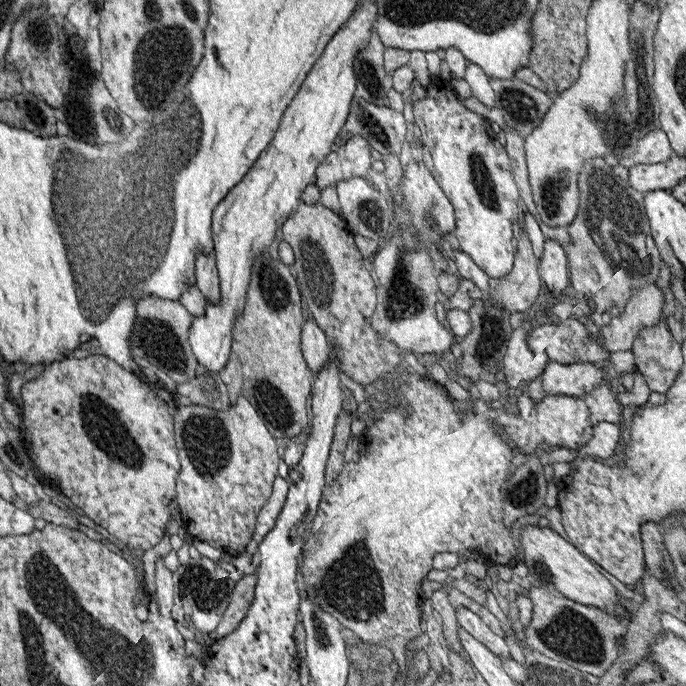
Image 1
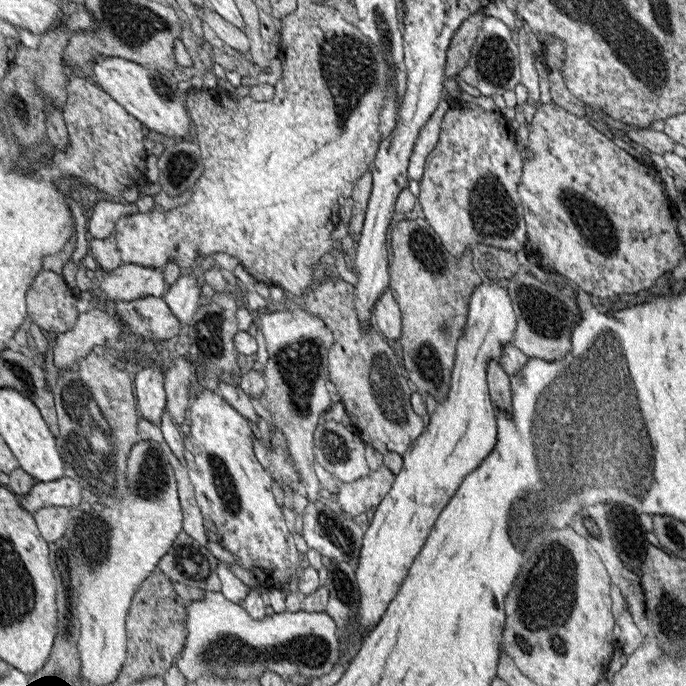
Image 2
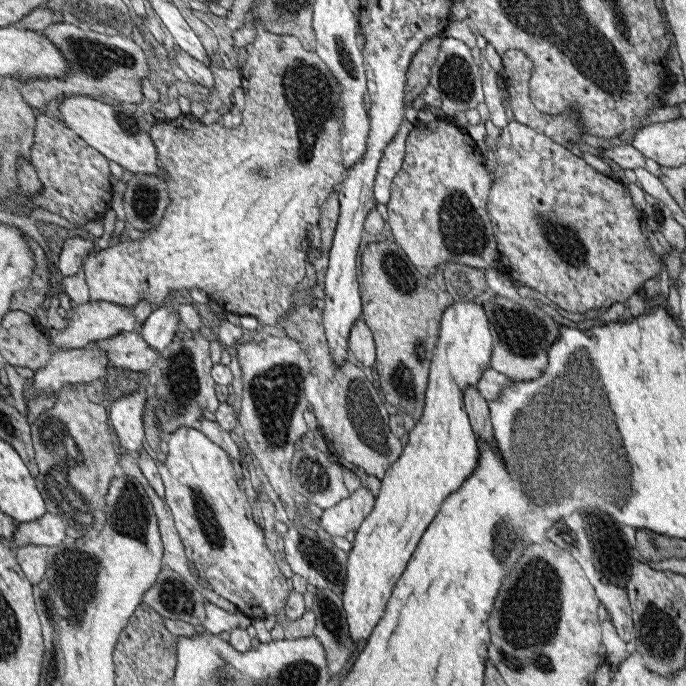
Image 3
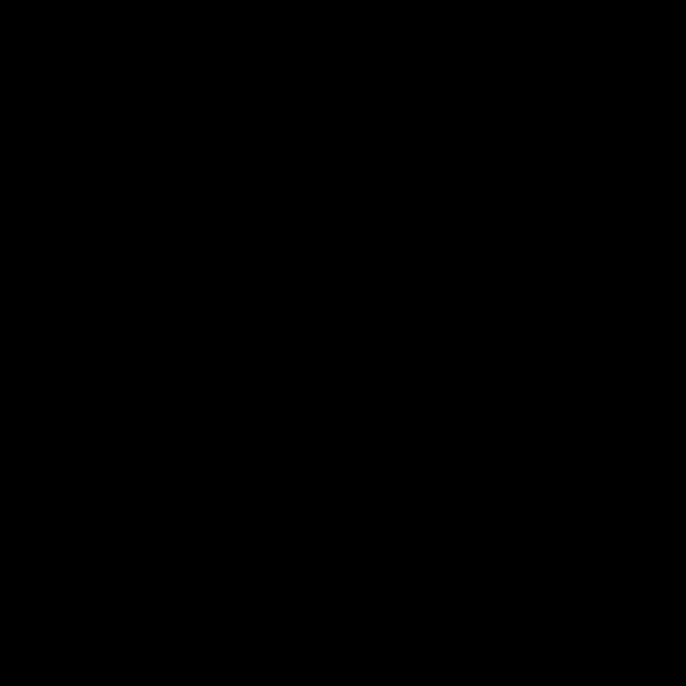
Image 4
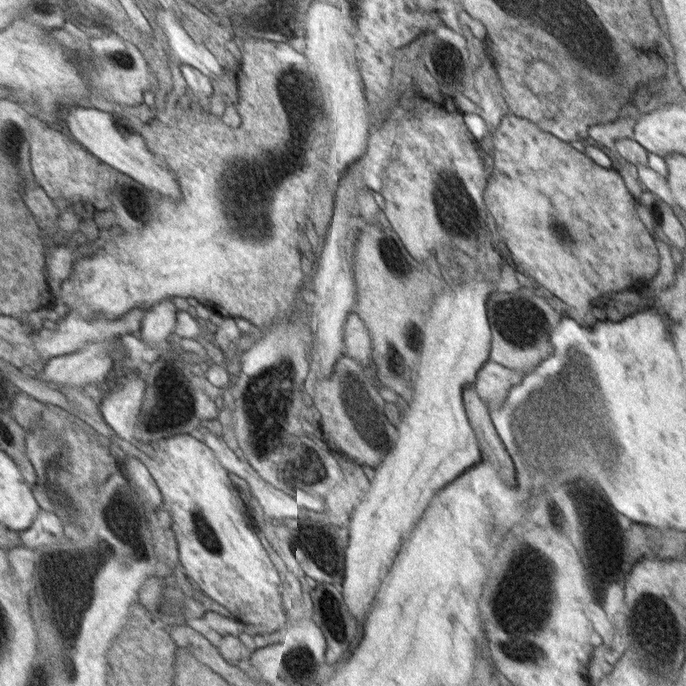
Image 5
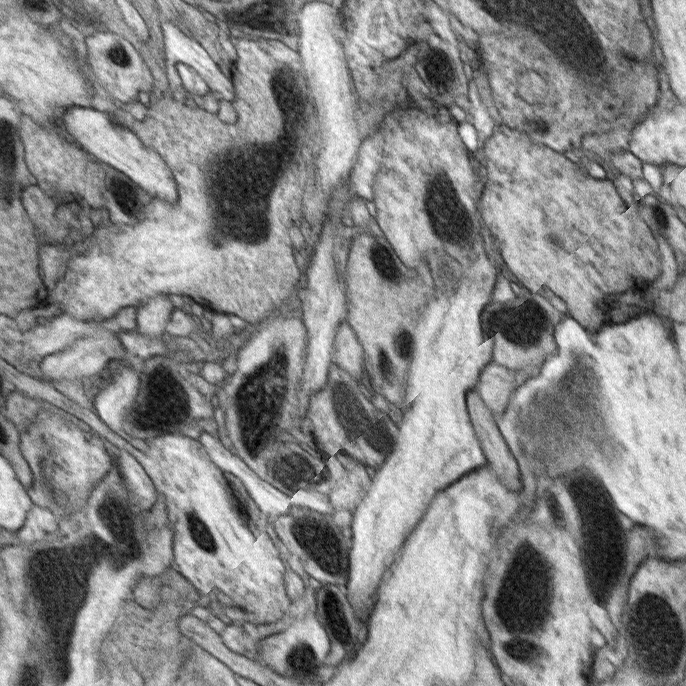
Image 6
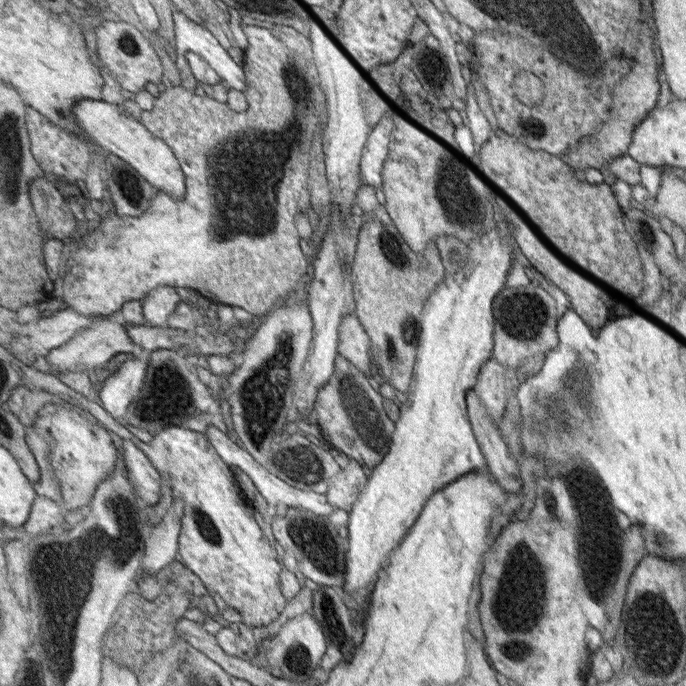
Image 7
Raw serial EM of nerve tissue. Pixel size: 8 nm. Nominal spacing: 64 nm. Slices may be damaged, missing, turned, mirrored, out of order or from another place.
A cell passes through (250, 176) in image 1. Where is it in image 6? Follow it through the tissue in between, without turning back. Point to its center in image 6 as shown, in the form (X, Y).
(436, 446)

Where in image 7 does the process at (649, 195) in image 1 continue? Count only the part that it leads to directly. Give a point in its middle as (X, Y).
(10, 496)

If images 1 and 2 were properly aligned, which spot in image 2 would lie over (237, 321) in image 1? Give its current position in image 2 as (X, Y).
(468, 337)

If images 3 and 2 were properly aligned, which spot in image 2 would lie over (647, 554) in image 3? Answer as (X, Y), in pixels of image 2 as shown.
(661, 539)

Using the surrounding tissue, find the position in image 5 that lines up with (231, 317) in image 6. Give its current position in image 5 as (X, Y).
(235, 318)

